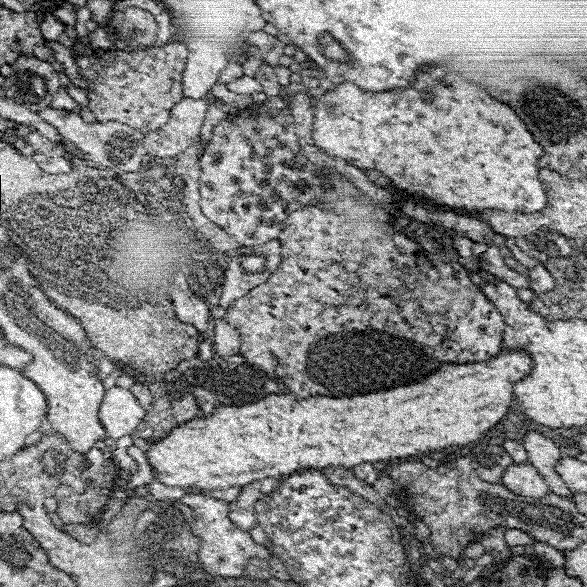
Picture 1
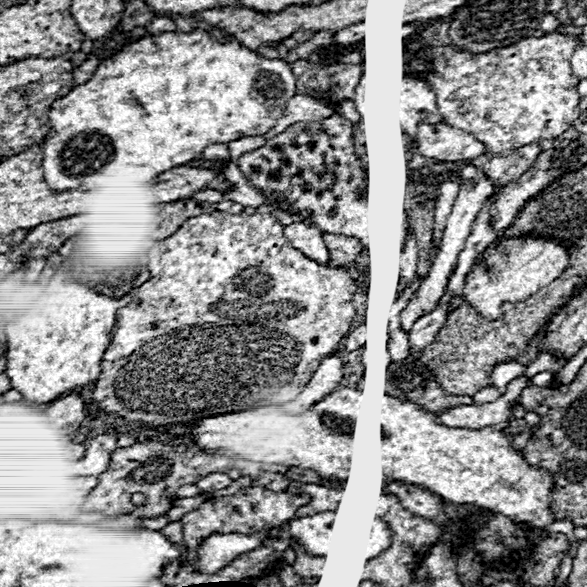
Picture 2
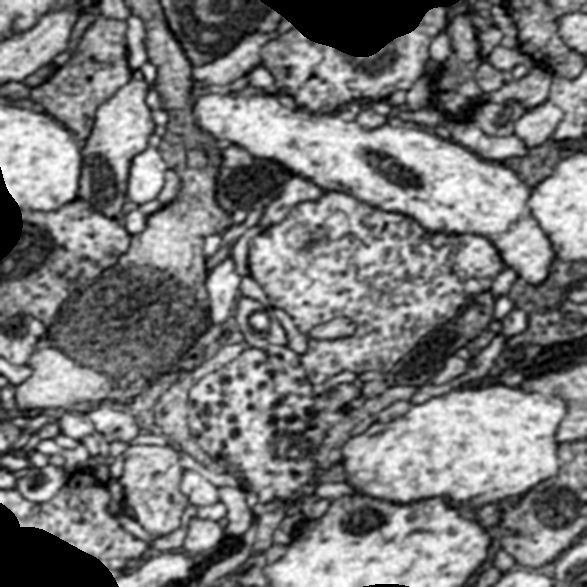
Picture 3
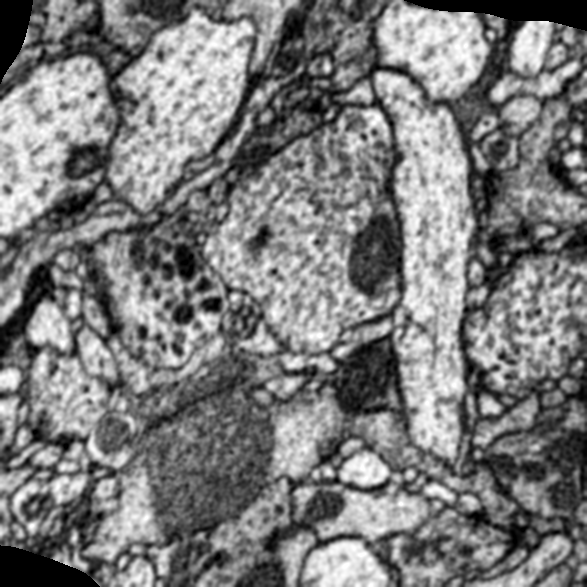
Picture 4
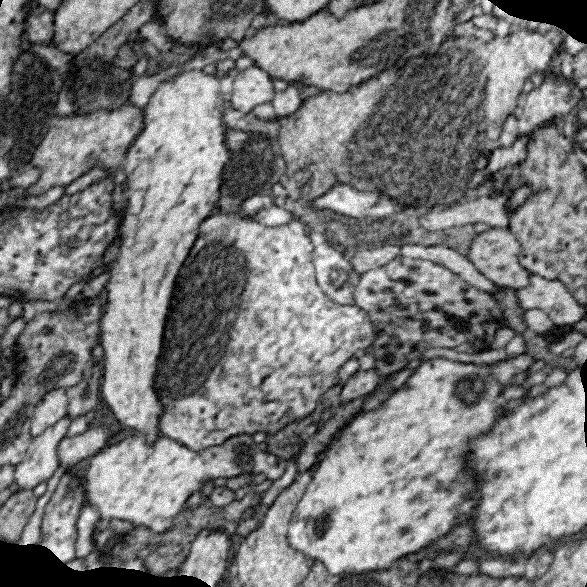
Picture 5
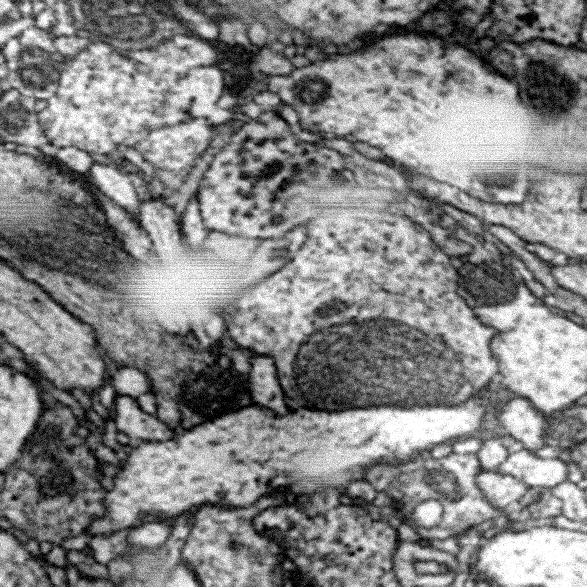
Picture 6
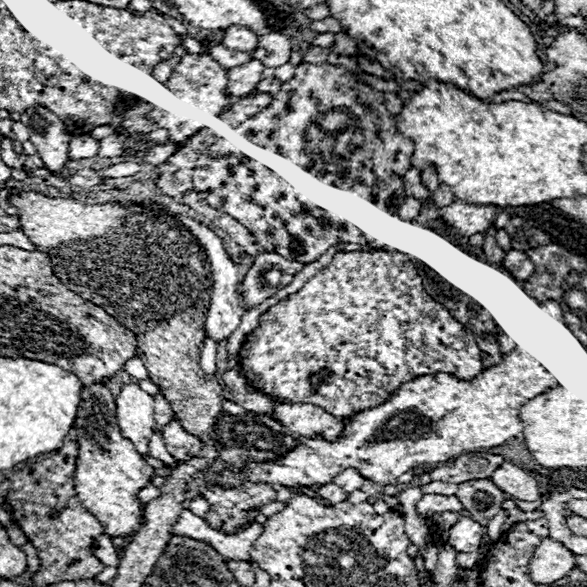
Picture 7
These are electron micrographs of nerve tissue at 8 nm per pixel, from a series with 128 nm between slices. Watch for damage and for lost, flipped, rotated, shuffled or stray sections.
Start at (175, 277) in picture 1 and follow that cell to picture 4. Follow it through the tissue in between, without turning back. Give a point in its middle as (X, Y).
(283, 387)

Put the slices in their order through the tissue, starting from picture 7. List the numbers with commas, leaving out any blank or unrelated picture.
7, 3, 4, 1, 5, 6, 2

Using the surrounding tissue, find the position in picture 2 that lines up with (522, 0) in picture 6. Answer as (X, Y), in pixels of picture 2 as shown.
(46, 14)

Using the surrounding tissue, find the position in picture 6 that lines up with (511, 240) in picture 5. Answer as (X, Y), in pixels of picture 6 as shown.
(160, 136)

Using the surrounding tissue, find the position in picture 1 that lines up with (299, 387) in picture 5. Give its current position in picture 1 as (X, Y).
(376, 249)

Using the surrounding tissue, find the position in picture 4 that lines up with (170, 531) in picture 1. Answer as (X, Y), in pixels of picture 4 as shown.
(515, 472)

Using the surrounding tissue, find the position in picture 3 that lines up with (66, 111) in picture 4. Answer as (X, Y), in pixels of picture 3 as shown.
(401, 561)

